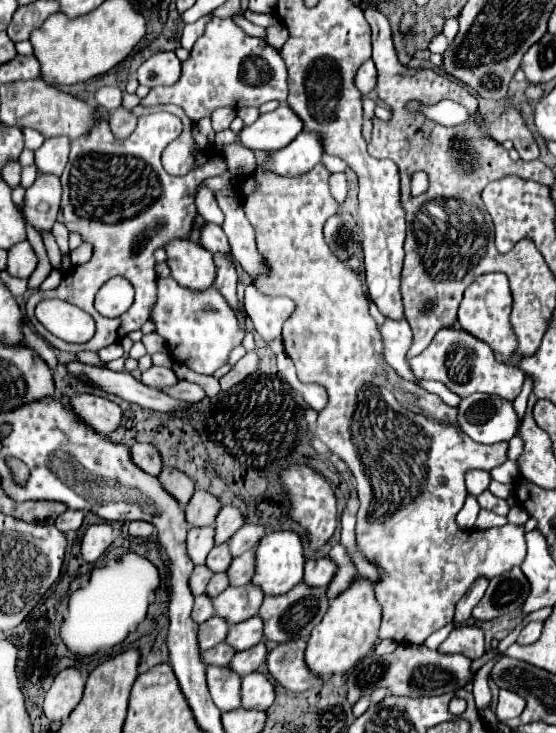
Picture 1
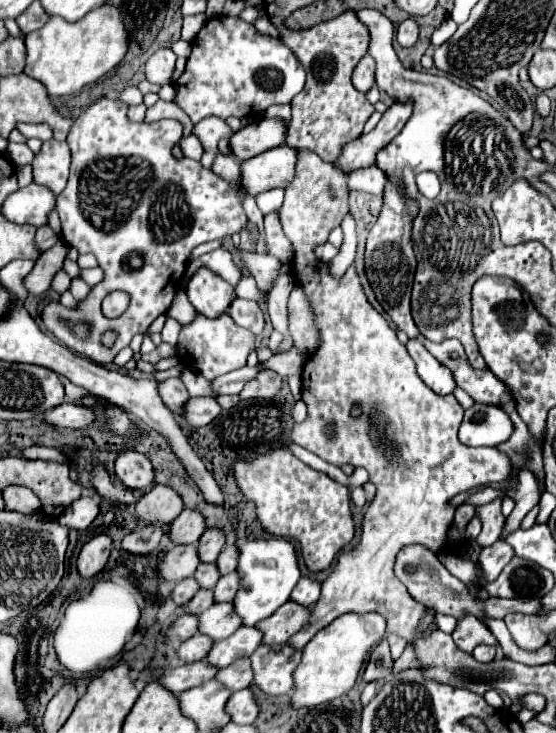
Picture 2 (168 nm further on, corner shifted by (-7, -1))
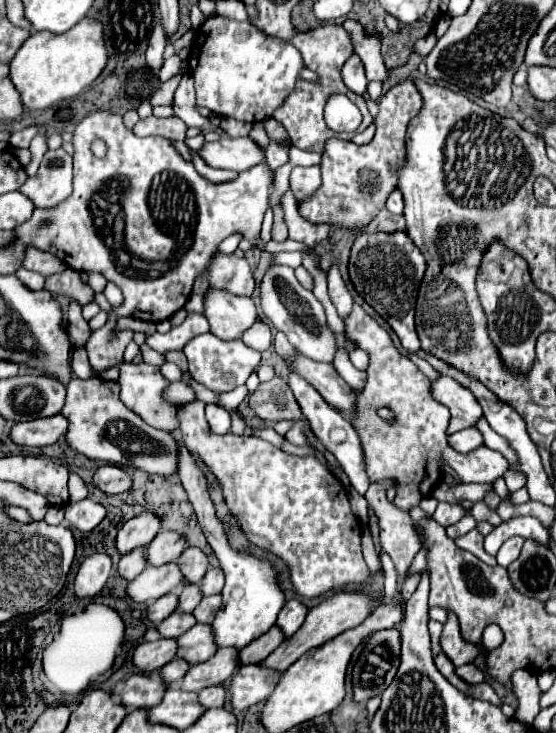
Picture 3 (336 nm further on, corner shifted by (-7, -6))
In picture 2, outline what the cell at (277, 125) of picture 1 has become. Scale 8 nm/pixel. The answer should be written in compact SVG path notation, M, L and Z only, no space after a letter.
M263 117L257 123L249 123L231 137L231 151L241 161L251 159L263 151L283 145L287 139L287 121L279 117Z

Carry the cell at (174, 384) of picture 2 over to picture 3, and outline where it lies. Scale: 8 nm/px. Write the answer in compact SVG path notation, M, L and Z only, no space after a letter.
M199 400L185 404L185 410L181 410L181 440L191 456L203 460L203 464L215 474L223 490L223 502L227 504L231 516L237 518L247 540L265 552L273 552L287 564L293 592L301 598L313 600L347 584L365 584L371 578L371 570L361 556L361 526L351 512L347 490L339 478L315 456L291 456L255 436L213 434L205 420L203 408L205 404Z

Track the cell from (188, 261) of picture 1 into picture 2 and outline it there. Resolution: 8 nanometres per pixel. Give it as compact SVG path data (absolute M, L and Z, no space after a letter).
M201 267L187 281L185 289L191 305L205 317L217 317L229 309L235 289L207 267Z

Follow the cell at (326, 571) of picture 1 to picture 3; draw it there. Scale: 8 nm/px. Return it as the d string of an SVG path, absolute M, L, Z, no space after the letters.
M289 600L289 602L285 602L285 606L281 608L275 626L283 632L285 638L289 638L291 634L295 634L295 632L301 628L305 616L307 616L307 608L305 608L299 600Z

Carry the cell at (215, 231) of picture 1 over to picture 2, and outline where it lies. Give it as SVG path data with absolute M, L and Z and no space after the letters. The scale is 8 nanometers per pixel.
M237 251L241 265L255 277L259 289L263 289L265 293L269 291L273 279L277 277L277 271L281 267L279 259L269 257L269 255L261 255L261 253L253 253L253 251Z

